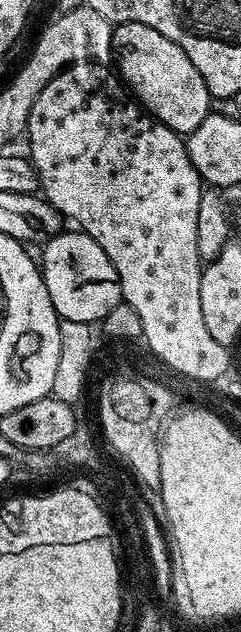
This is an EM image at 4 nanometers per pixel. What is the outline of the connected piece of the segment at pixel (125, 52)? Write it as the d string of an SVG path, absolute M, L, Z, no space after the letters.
M122 23L112 30L112 57L115 72L133 97L166 127L181 135L193 133L213 108L214 98L208 92L198 67L190 63L186 51L166 35L146 27L146 23Z

